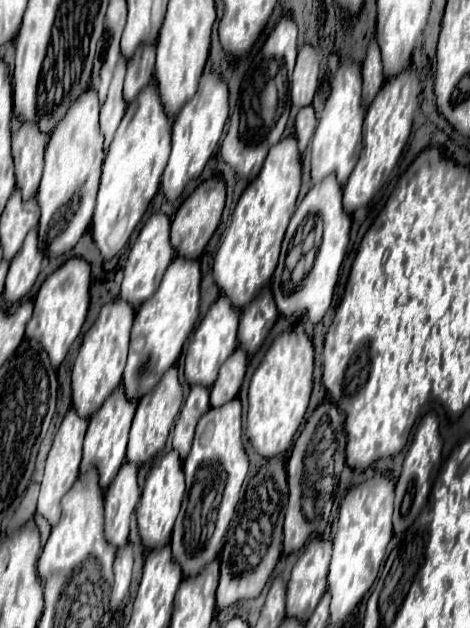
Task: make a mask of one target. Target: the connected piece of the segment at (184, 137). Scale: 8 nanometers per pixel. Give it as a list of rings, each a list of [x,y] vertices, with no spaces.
[[[203,73],[195,97],[183,105],[183,109],[179,111],[179,115],[173,123],[171,157],[167,161],[163,181],[161,181],[161,191],[167,201],[173,203],[175,199],[179,199],[181,193],[185,191],[187,183],[191,179],[197,179],[203,173],[207,161],[211,159],[213,151],[217,149],[217,143],[223,135],[223,127],[225,127],[227,117],[229,117],[227,85],[223,83],[223,79],[217,73],[211,73],[211,75]]]

